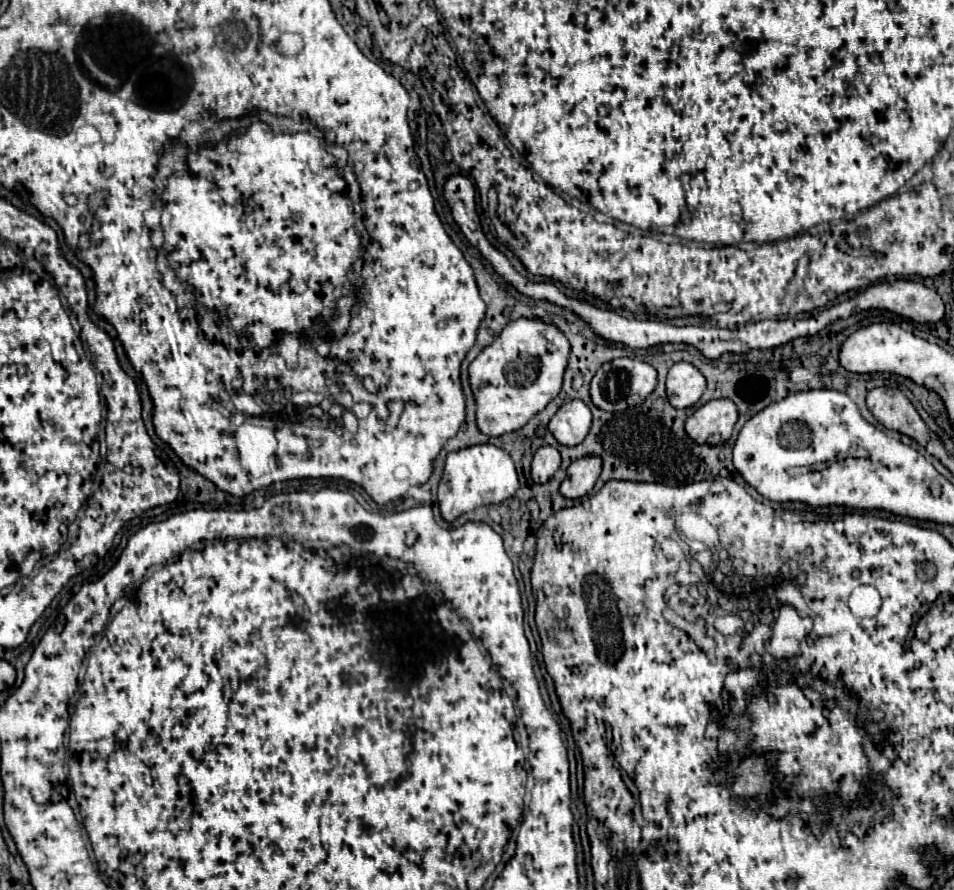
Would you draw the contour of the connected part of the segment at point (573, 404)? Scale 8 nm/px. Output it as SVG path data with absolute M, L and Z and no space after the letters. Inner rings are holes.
M570 400L558 408L548 428L564 446L580 444L592 426L592 412L582 400Z

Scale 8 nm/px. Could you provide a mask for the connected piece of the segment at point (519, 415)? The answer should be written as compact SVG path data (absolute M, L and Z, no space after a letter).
M538 318L512 320L468 366L470 386L478 408L478 428L488 436L502 436L522 428L560 394L568 356L570 342L558 326Z

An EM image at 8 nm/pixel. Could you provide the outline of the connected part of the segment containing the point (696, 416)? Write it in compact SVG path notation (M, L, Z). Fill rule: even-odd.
M710 400L686 420L686 432L700 444L724 444L732 436L736 420L738 406L732 400Z

